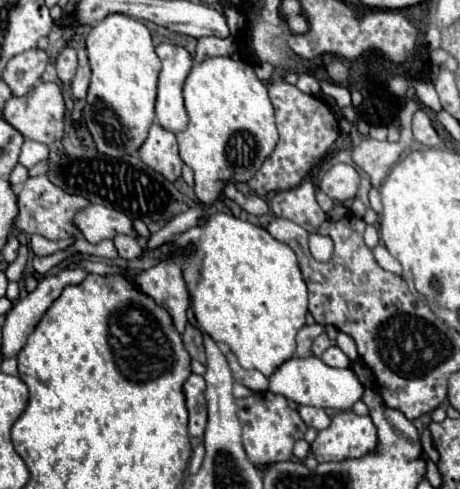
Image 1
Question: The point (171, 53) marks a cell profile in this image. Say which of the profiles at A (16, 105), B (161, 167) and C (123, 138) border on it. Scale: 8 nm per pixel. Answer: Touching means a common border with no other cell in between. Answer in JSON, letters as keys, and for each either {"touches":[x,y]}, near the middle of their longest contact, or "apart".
{"A":"apart","B":{"touches":[165,128]},"C":{"touches":[157,82]}}

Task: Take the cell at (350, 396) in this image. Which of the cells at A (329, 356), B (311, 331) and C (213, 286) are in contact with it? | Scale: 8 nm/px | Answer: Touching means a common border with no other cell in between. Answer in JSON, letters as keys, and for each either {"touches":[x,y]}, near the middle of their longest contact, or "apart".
{"A":{"touches":[333,366]},"B":{"touches":[303,357]},"C":{"touches":[281,364]}}

